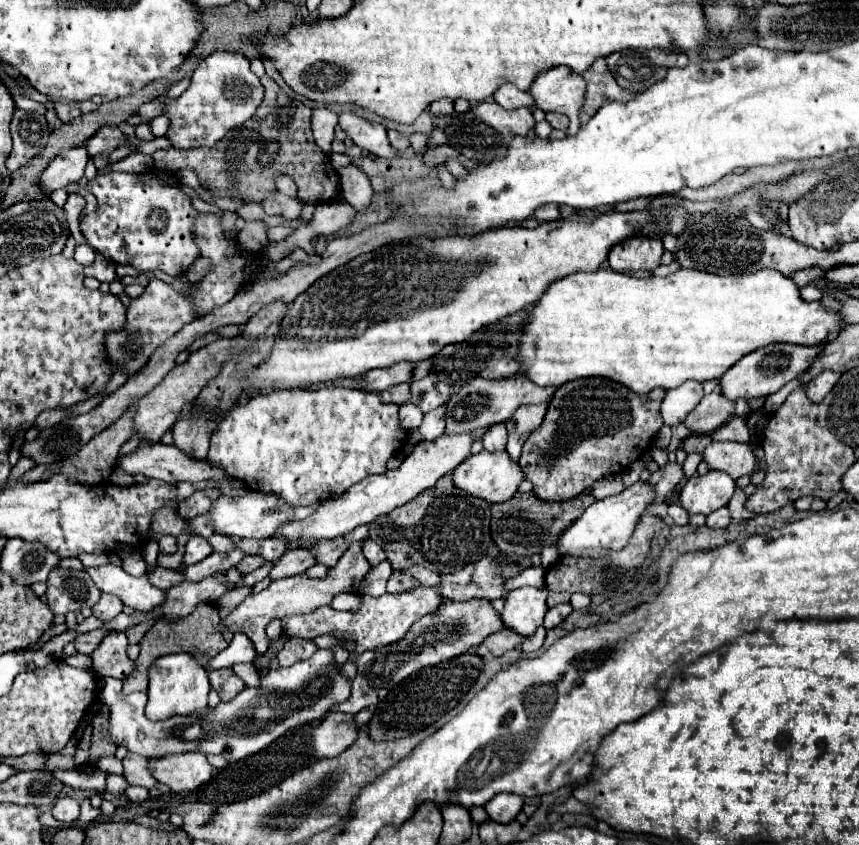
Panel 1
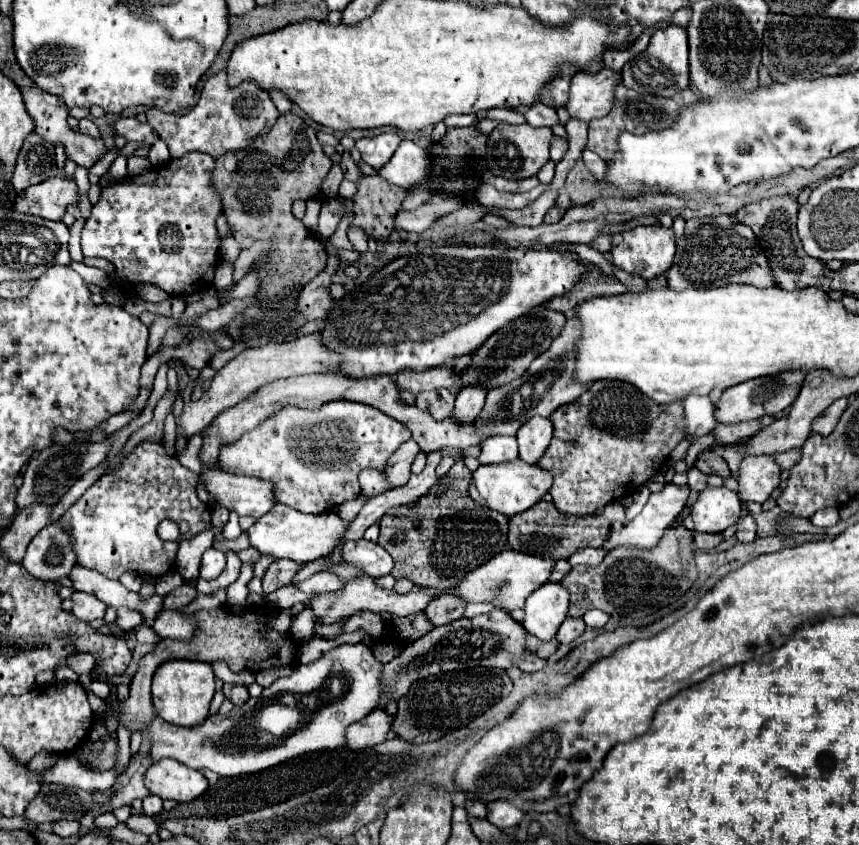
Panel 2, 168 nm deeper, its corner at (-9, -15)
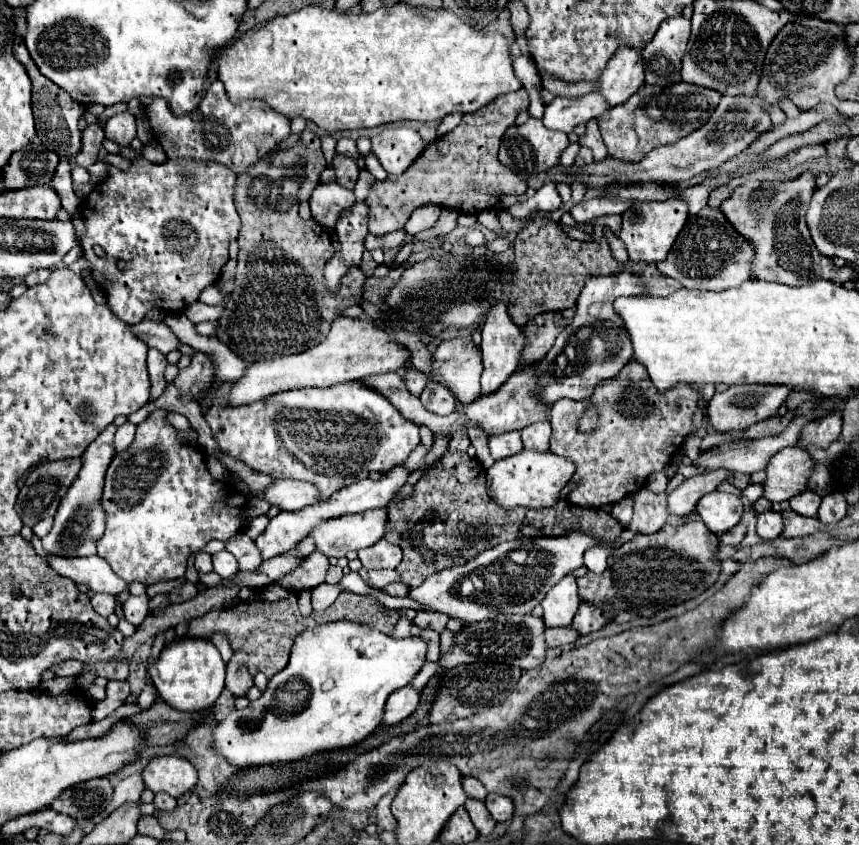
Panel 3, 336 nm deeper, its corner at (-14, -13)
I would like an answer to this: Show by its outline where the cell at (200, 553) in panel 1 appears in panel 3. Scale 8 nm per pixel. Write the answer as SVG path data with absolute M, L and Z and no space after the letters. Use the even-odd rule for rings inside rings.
M226 550L212 554L212 564L214 564L214 572L220 574L222 578L232 578L238 572L236 558Z

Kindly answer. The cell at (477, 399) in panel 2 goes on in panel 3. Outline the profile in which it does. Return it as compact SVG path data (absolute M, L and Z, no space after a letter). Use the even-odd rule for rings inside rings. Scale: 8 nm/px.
M498 306L498 310L494 310L494 314L490 314L490 318L486 318L484 326L482 326L482 362L484 362L484 372L482 372L482 394L488 396L492 392L498 390L498 386L502 386L516 370L518 370L518 354L522 352L522 346L526 346L526 338L522 336L520 328L510 320L506 306Z

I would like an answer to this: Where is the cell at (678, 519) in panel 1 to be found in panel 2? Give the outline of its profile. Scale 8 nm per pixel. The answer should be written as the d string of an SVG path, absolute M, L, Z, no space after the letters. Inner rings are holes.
M693 532L693 536L695 536L695 548L699 548L699 550L713 550L717 544L723 542L723 534Z

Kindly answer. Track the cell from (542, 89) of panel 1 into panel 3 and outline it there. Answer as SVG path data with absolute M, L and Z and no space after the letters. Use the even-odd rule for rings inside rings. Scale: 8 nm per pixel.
M620 50L602 70L596 80L596 94L600 94L610 108L626 102L644 84L644 70L640 50Z

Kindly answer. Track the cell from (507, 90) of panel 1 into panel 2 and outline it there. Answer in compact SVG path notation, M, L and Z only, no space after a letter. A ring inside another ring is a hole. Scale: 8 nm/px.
M541 102L533 104L533 108L525 112L525 118L527 118L527 122L529 122L531 126L549 126L549 128L551 128L551 126L559 124L559 118L557 118L555 108L545 106L545 104L541 104Z

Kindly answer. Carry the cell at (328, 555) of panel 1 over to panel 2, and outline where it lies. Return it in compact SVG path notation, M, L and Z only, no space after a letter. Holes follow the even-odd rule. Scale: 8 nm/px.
M349 540L343 544L343 560L363 568L369 576L379 578L391 572L393 558L377 542L371 540Z

